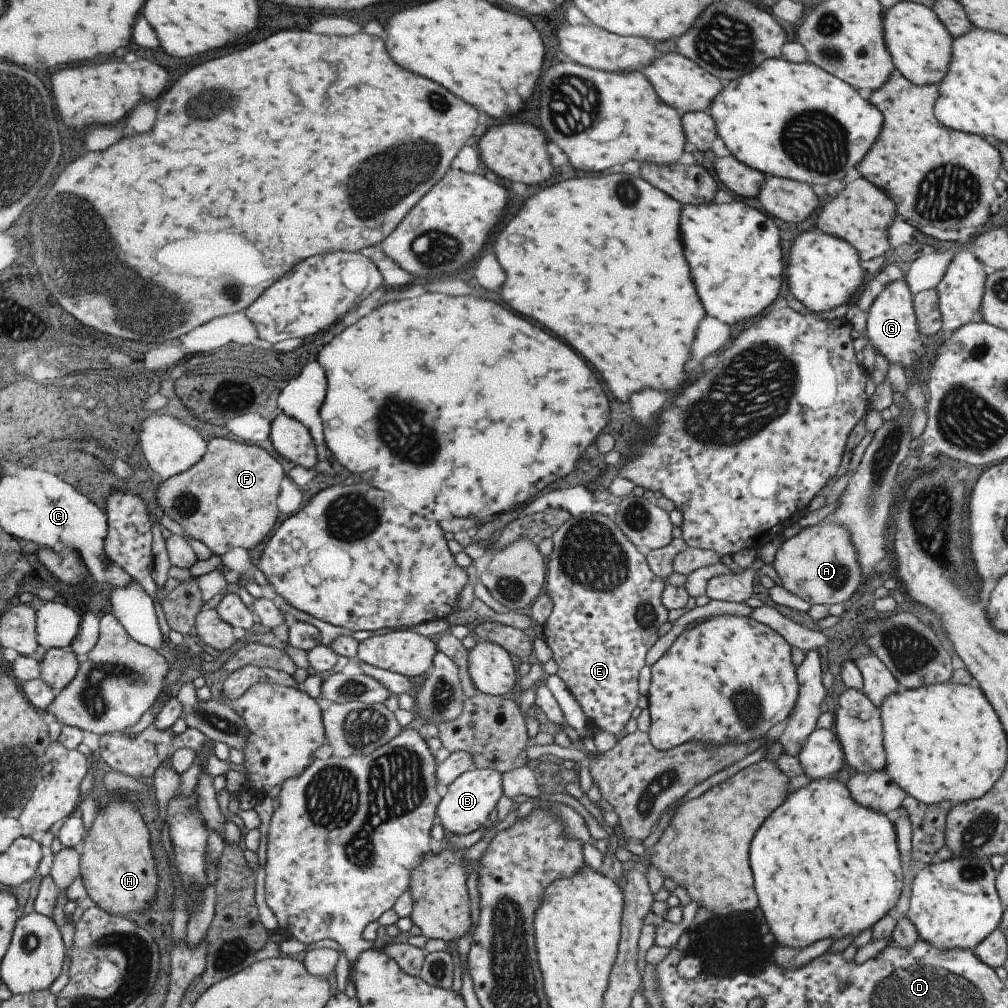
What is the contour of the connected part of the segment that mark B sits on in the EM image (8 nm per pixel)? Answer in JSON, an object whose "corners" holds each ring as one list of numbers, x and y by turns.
{"corners":[[471,768,443,790,443,798,437,809,438,821,452,834,471,834,491,820,489,812,495,808,499,796,501,776,491,769]]}

